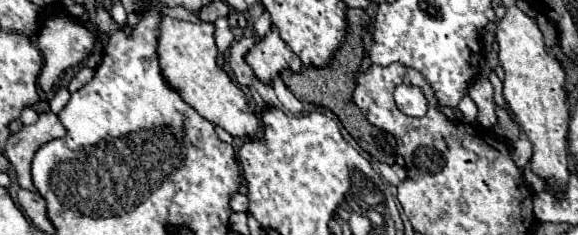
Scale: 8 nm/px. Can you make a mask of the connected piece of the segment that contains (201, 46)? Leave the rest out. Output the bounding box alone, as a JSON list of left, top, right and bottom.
[157,16,259,136]

